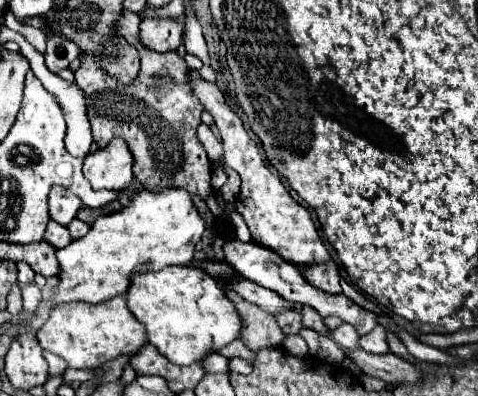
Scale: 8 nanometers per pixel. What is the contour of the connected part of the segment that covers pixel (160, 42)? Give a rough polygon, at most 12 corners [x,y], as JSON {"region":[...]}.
{"region":[[142,19],[140,41],[154,51],[178,49],[184,27]]}

